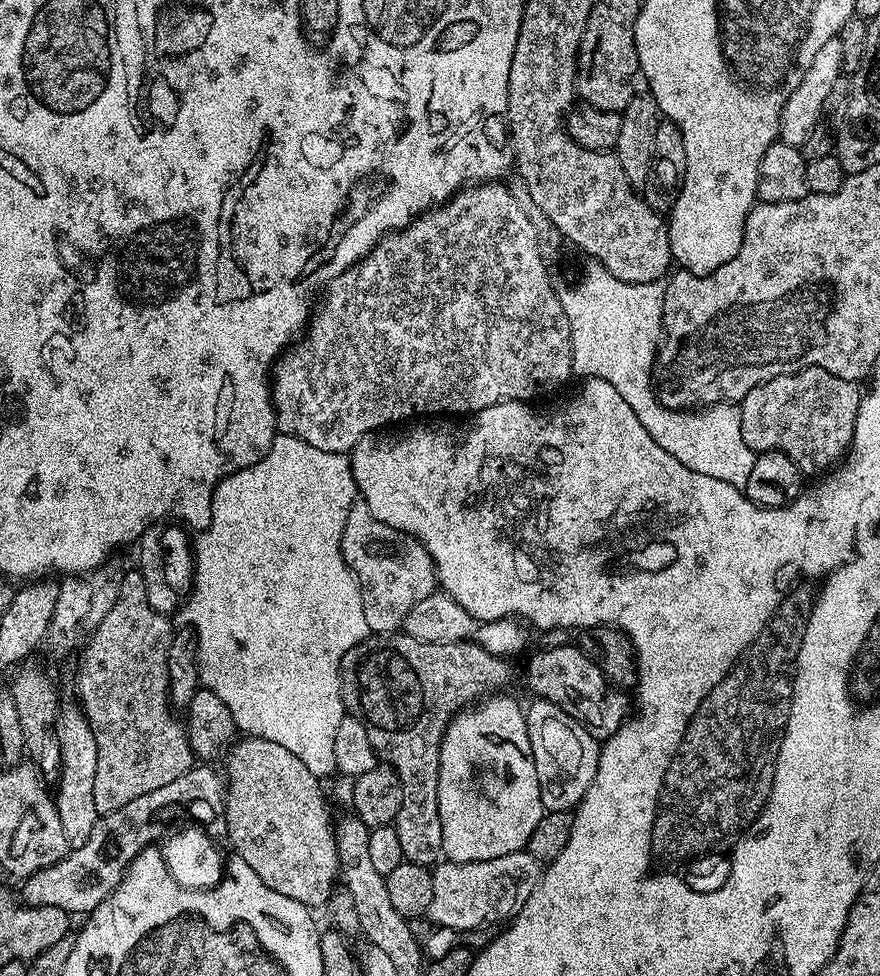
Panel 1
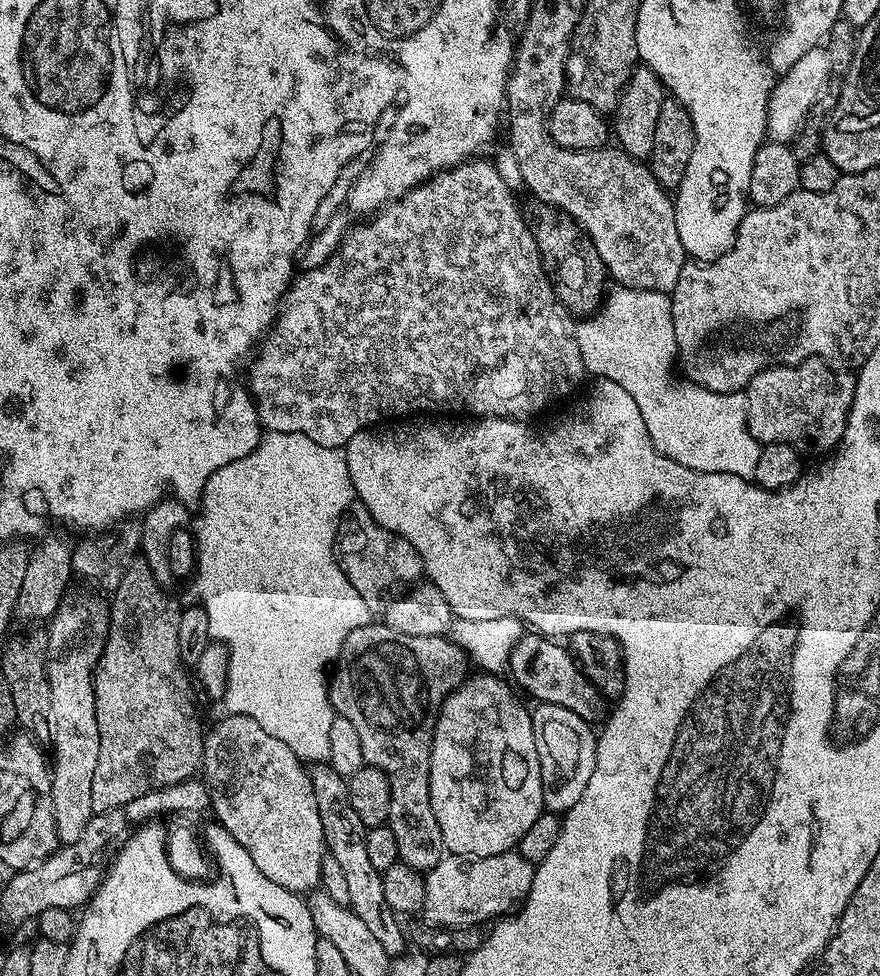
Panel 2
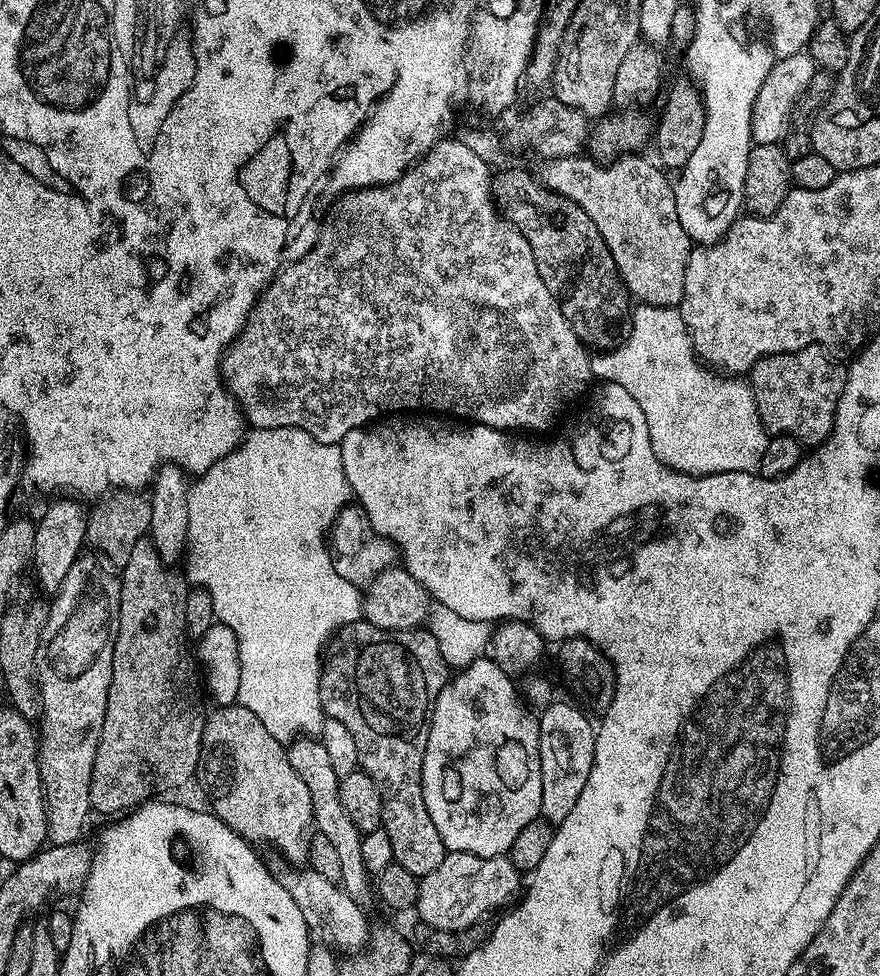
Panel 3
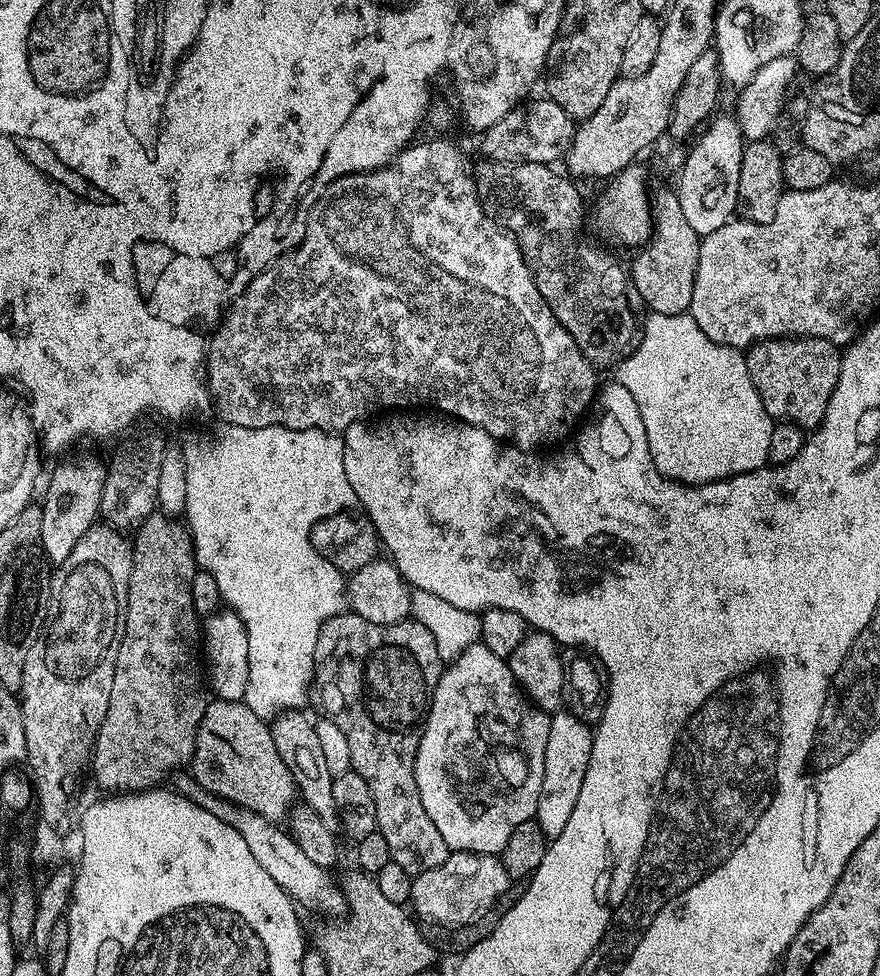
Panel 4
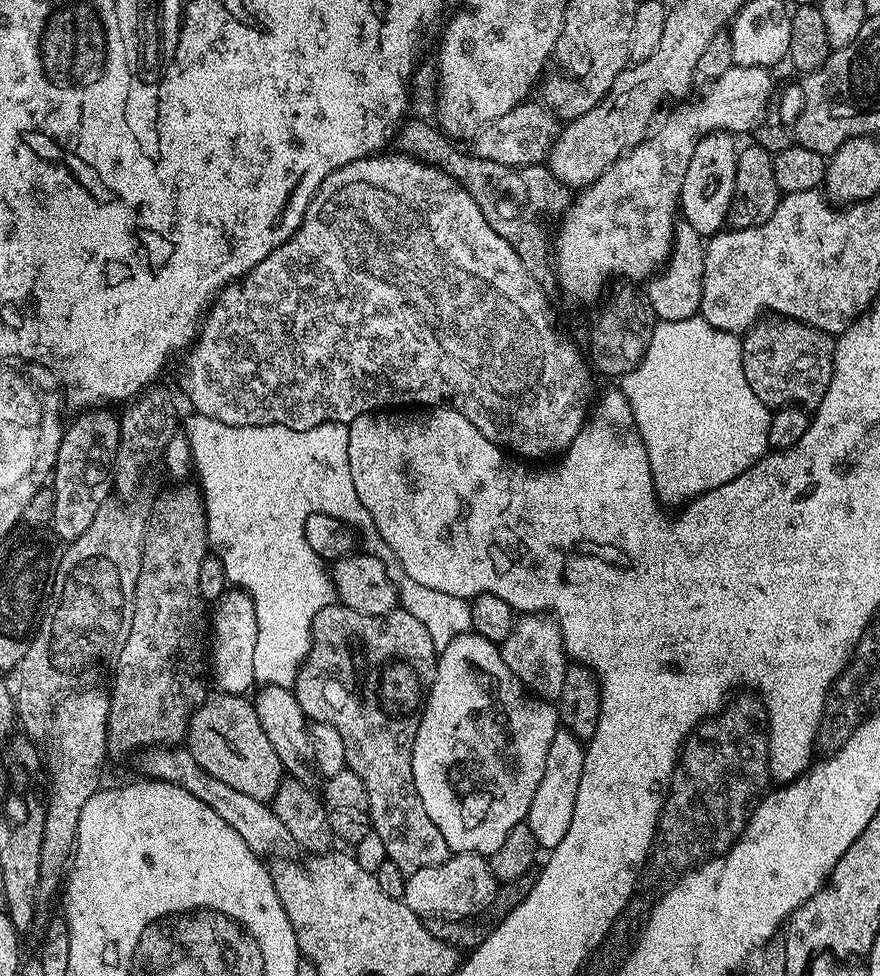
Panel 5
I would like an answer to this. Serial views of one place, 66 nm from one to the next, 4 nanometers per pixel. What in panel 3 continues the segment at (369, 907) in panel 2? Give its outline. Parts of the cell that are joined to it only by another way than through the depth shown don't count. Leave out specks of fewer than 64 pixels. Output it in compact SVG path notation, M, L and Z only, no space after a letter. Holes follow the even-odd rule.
M297 738L287 745L290 766L298 773L298 778L306 782L306 790L310 790L310 806L312 807L312 822L315 831L324 836L334 846L342 869L339 885L346 894L361 906L368 906L374 900L374 880L366 866L364 857L365 833L354 826L350 814L342 806L340 797L340 777L334 774L334 765L326 755L326 750L316 738Z

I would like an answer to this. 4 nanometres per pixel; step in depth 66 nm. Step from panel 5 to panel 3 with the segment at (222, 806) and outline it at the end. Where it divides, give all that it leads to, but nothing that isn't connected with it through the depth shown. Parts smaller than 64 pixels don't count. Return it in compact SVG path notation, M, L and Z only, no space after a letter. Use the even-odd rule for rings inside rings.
M290 868L279 875L280 884L298 905L302 918L306 921L309 935L317 942L346 954L356 954L367 947L372 926L364 914L365 909L352 898L339 884L333 884L328 878L309 868Z

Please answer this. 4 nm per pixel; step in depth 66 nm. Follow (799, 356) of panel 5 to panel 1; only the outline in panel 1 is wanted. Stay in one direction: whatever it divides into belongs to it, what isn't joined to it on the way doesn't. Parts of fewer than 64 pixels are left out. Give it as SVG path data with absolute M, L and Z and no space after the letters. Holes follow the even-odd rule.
M822 367L779 375L760 383L740 401L742 438L758 454L786 453L803 475L827 471L851 447L861 395L857 381L838 378Z

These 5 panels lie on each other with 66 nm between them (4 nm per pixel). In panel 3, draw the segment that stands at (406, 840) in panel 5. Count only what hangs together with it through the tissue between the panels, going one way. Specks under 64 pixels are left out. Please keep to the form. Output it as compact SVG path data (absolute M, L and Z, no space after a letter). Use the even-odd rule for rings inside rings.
M357 622L346 624L340 631L332 637L330 647L326 652L326 659L323 661L320 670L320 705L324 707L324 714L327 719L343 722L346 730L350 730L350 735L354 738L354 743L358 745L359 771L365 772L378 786L382 794L382 827L386 834L390 834L390 843L394 849L394 863L398 866L406 866L410 874L415 876L425 876L430 874L430 870L438 867L438 862L446 854L446 849L438 830L434 827L434 821L430 818L430 810L426 810L426 798L422 794L422 758L426 754L426 738L428 737L428 722L434 702L438 694L446 687L450 679L450 669L447 662L442 658L442 650L438 650L438 642L434 642L431 631L413 630L410 632L395 632L394 630L382 630L378 626L367 622Z

